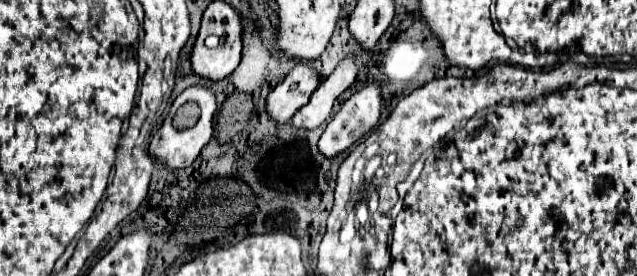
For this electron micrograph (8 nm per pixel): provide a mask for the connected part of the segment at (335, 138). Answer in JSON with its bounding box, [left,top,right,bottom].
[319,84,383,158]

